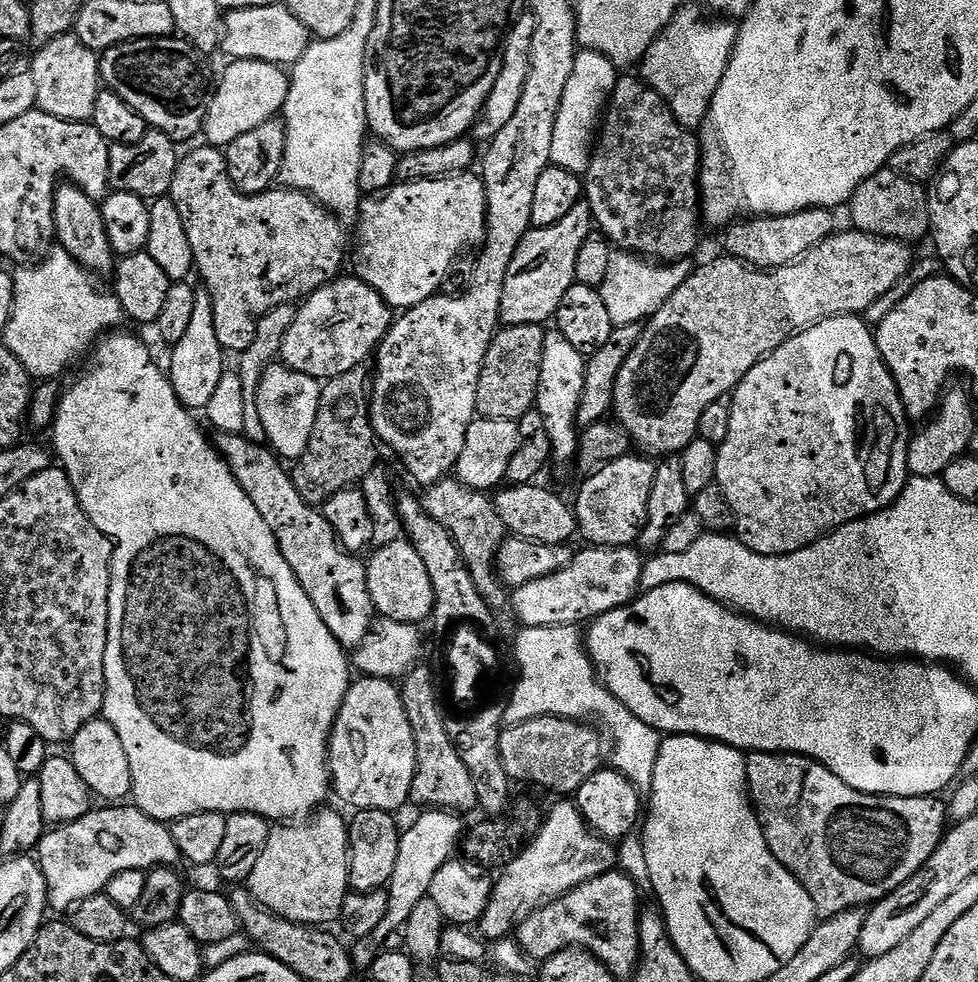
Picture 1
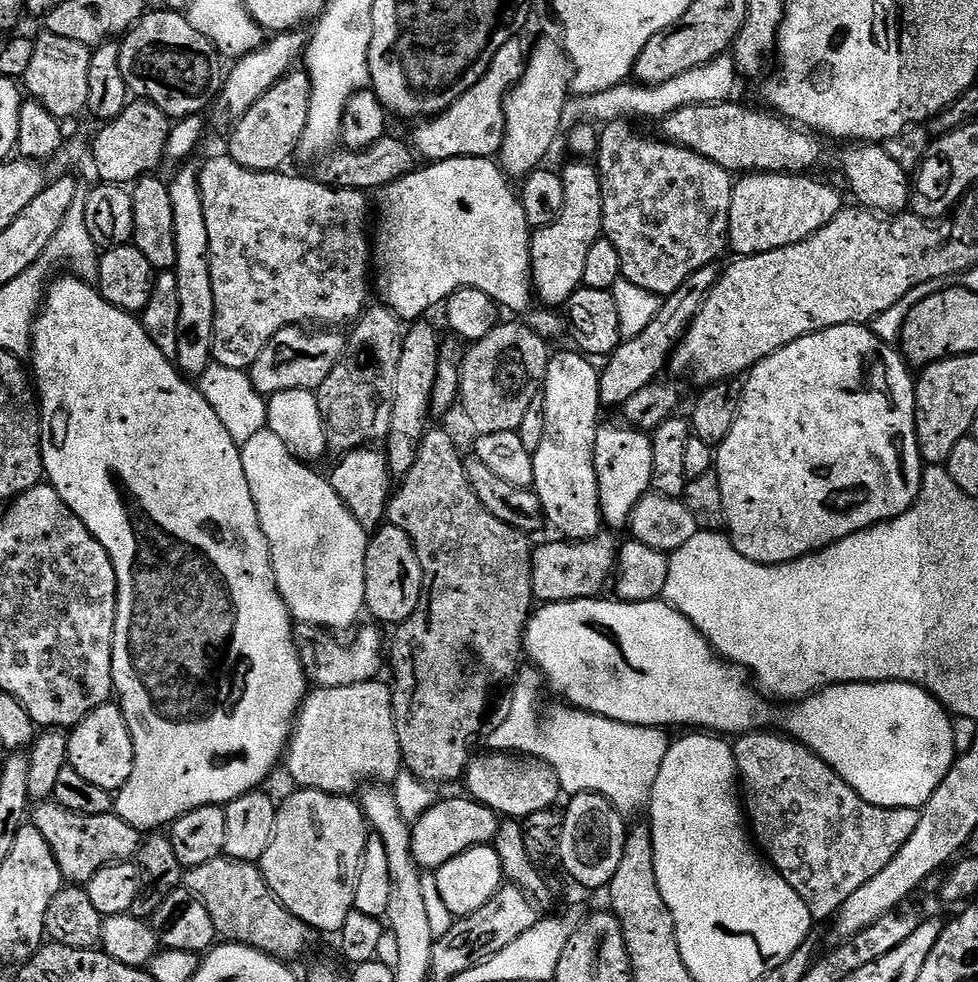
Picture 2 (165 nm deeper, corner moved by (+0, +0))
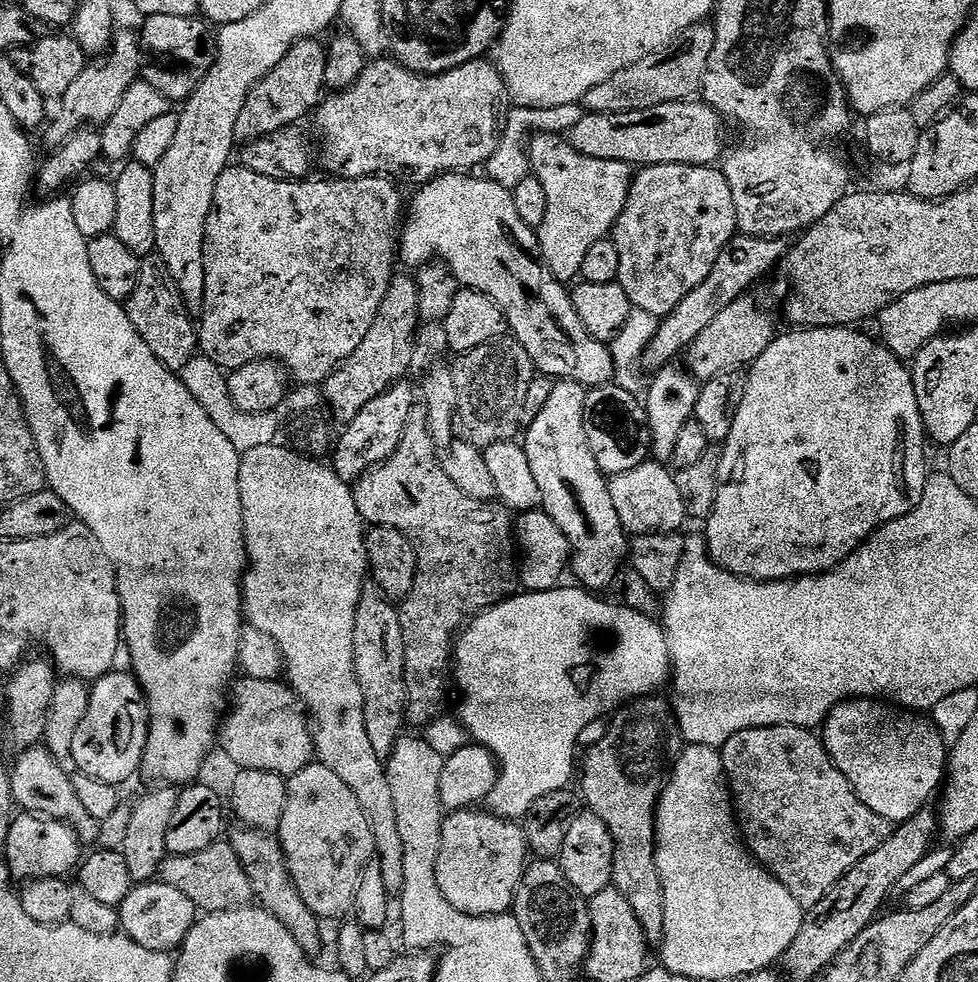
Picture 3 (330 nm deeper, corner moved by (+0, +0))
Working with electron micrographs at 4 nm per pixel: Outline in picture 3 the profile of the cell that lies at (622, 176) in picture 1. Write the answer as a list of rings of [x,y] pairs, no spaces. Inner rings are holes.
[[[685,164],[641,167],[632,177],[626,206],[610,233],[611,240],[618,246],[618,259],[622,262],[618,265],[618,282],[622,290],[626,290],[626,298],[630,298],[633,309],[646,310],[646,314],[654,314],[657,318],[669,316],[690,290],[702,286],[702,282],[710,278],[718,254],[737,232],[734,194],[719,167]]]

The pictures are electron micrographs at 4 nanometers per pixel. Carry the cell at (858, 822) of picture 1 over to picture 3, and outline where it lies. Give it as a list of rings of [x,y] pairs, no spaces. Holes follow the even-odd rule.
[[[770,726],[736,732],[719,749],[734,797],[736,819],[741,837],[753,856],[782,882],[790,894],[807,910],[818,906],[826,894],[866,854],[870,854],[890,835],[889,821],[883,820],[858,798],[854,786],[838,770],[824,749],[823,739],[811,728]]]

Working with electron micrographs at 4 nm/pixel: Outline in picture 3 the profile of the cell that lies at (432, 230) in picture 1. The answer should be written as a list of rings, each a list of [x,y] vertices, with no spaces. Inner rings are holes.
[[[445,174],[437,176],[436,179],[421,183],[420,189],[416,192],[416,197],[412,200],[412,209],[407,209],[406,223],[403,225],[402,231],[398,236],[398,256],[401,261],[404,260],[409,264],[409,269],[416,270],[421,266],[429,263],[433,257],[439,258],[443,263],[448,265],[448,268],[456,275],[457,280],[465,288],[472,288],[475,292],[481,292],[491,298],[504,314],[507,327],[512,328],[511,335],[524,347],[526,354],[530,354],[530,358],[536,363],[537,373],[551,376],[557,381],[573,380],[585,386],[599,386],[609,383],[613,379],[614,369],[612,366],[612,350],[605,341],[596,340],[582,326],[582,318],[578,318],[578,314],[572,305],[572,297],[569,289],[560,281],[554,278],[554,274],[550,274],[550,270],[544,265],[541,260],[540,237],[530,226],[526,226],[526,222],[522,222],[522,218],[518,218],[518,209],[514,207],[514,198],[511,191],[502,186],[498,186],[492,180],[485,178],[480,174]]]

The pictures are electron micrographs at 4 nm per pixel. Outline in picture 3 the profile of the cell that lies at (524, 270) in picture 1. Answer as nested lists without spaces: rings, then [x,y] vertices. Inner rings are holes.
[[[555,132],[535,133],[527,141],[526,151],[531,175],[536,176],[538,182],[542,182],[542,190],[546,190],[546,222],[542,222],[538,229],[540,258],[550,270],[550,274],[554,274],[554,278],[561,284],[568,286],[579,277],[582,261],[586,259],[590,246],[605,239],[616,227],[618,218],[626,206],[626,198],[630,194],[634,168],[626,162],[586,158],[586,154],[578,154],[578,150],[574,150],[567,139],[561,138]]]

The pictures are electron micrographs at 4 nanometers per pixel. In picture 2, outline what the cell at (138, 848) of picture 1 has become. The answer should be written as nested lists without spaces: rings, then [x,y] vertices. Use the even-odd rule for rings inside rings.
[[[40,802],[35,805],[30,820],[42,838],[46,838],[65,881],[73,885],[87,885],[88,880],[94,878],[94,874],[104,864],[135,857],[142,843],[141,833],[112,812],[91,816],[71,812],[55,802]]]

